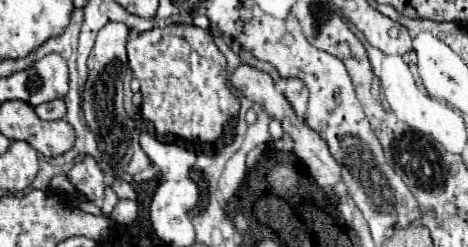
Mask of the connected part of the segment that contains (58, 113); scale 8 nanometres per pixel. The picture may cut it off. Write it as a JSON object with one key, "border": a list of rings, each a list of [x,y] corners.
{"border":[[[53,99],[49,103],[41,103],[35,107],[35,113],[41,117],[41,119],[63,119],[65,115],[65,103],[63,99]]]}

